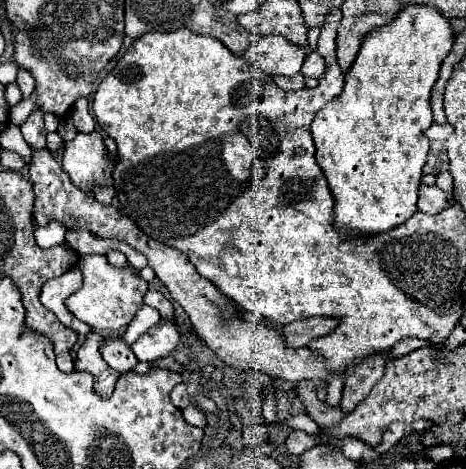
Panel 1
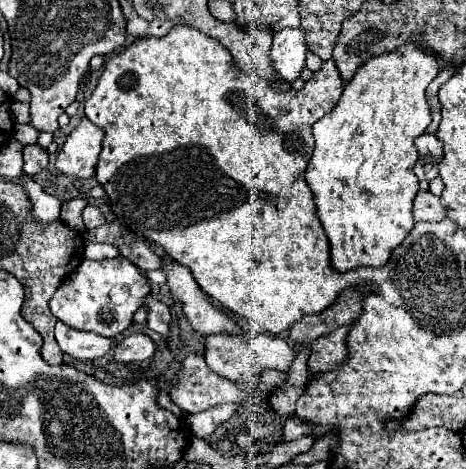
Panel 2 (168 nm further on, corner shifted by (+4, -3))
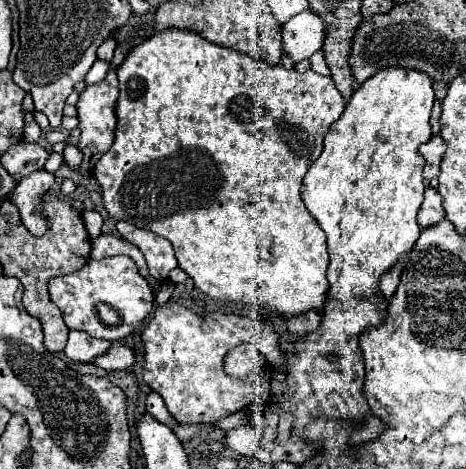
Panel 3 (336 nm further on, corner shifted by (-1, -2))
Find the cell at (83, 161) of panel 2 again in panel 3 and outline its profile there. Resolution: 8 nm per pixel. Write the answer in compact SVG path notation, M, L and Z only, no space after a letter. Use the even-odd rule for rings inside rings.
M110 70L106 74L106 78L102 82L96 82L92 86L88 86L82 94L80 100L76 104L78 108L78 118L80 118L80 152L84 154L78 172L80 174L90 174L96 166L96 162L106 154L106 150L112 146L114 142L114 128L116 128L116 114L114 114L114 102L118 98L118 78L116 78L116 70Z

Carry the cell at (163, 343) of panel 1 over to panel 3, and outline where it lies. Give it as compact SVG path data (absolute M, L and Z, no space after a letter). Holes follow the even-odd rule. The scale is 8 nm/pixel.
M114 344L100 358L96 358L94 364L104 370L126 370L136 364L136 350L130 346L116 346Z

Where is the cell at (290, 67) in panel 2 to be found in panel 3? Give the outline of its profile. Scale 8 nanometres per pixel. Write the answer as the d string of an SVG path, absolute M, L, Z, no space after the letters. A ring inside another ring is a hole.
M306 10L282 26L282 50L292 62L308 60L320 50L326 36L326 26L322 18Z

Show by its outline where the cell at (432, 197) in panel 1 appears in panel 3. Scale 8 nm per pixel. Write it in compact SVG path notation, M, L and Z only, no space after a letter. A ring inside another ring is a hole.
M426 188L424 202L422 202L420 212L418 212L418 224L422 228L426 228L426 226L432 226L432 224L440 222L444 216L446 214L444 214L444 208L442 208L440 194L434 188Z

